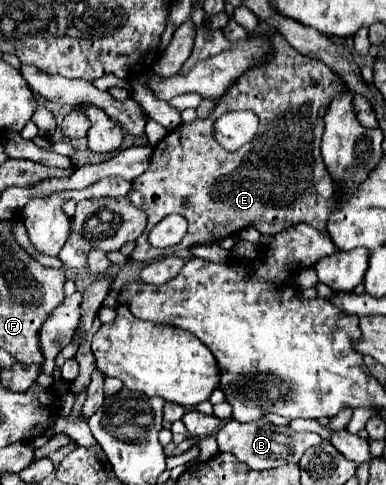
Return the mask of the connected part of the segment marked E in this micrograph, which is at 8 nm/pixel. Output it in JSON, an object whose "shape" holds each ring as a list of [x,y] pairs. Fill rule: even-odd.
{"shape":[[[269,33],[273,37],[273,45],[277,45],[277,57],[269,61],[269,65],[263,65],[261,69],[251,69],[245,73],[245,77],[239,77],[223,97],[223,101],[217,103],[217,109],[213,111],[211,117],[207,119],[195,119],[191,125],[177,127],[173,133],[169,133],[153,151],[151,165],[149,169],[139,175],[133,181],[133,189],[129,191],[129,201],[145,209],[149,213],[149,225],[145,233],[137,239],[137,247],[131,253],[133,261],[145,261],[151,263],[163,255],[173,255],[177,251],[189,249],[195,243],[213,243],[225,237],[231,237],[233,233],[241,231],[243,227],[257,227],[261,235],[277,235],[289,225],[297,223],[307,223],[315,229],[325,231],[325,217],[335,209],[333,201],[333,179],[327,173],[321,157],[321,135],[323,135],[323,115],[329,105],[329,101],[345,91],[345,85],[341,79],[321,61],[311,59],[295,51],[279,33]],[[239,109],[249,109],[259,117],[259,131],[257,135],[245,143],[237,151],[227,151],[223,149],[217,139],[215,139],[215,121],[229,113],[229,111],[239,111]],[[167,213],[179,213],[189,221],[187,235],[183,237],[181,243],[167,247],[167,249],[155,249],[149,243],[149,231],[163,219]]]}

